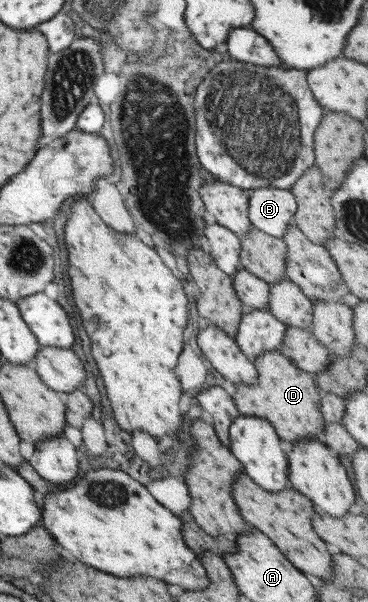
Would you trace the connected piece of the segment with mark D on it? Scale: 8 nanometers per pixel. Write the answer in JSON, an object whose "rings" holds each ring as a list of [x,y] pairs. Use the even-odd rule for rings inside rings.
{"rings":[[[268,350],[258,354],[252,364],[257,373],[254,384],[234,384],[235,392],[231,396],[234,405],[242,416],[254,416],[267,420],[276,434],[288,442],[298,438],[323,436],[325,420],[320,411],[320,396],[314,384],[314,376],[295,368],[278,350]]]}

